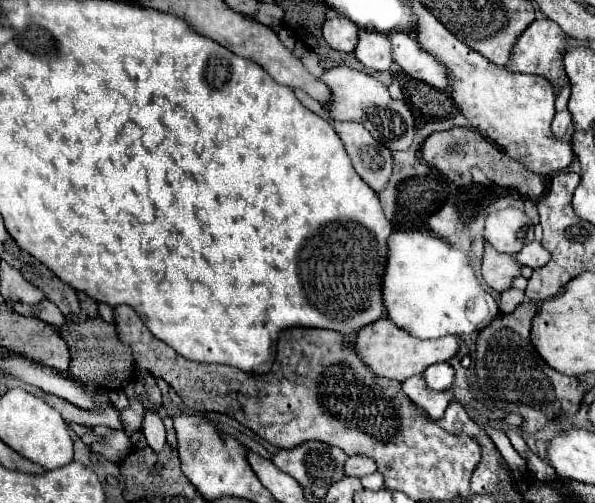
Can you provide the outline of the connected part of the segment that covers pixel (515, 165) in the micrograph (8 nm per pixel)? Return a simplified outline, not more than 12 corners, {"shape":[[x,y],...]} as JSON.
{"shape":[[475,128],[431,134],[421,156],[459,188],[473,168],[495,186],[539,200],[543,176]]}

